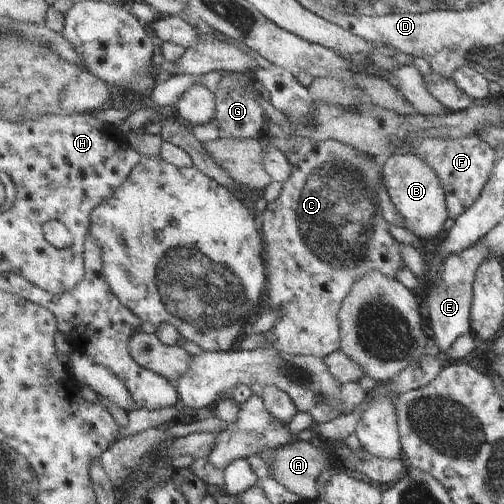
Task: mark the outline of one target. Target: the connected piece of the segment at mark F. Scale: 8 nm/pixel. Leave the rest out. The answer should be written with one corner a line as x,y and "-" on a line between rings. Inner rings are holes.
472,134
467,138
421,138
409,142
408,149
397,150
403,154
415,152
417,156
423,156
437,170
437,176
441,176
441,184
444,185
445,194
449,208
449,217
459,218
464,212
477,202
481,193
488,186
489,179
494,173
494,166
497,160
497,152
491,144
487,144
483,138

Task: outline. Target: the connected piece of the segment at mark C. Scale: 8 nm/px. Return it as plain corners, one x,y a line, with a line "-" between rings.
275,122
269,124
268,136
273,146
287,156
293,172
291,178
282,183
278,199
266,205
260,218
269,263
270,310
279,310
277,324
262,335
278,351
324,359
341,350
341,308
353,286
369,276
369,272
381,272
396,279
397,272
407,268
401,243
389,232
389,222
385,220
378,198
381,182
384,182
384,166
375,163
375,156
344,141
318,141
289,135

